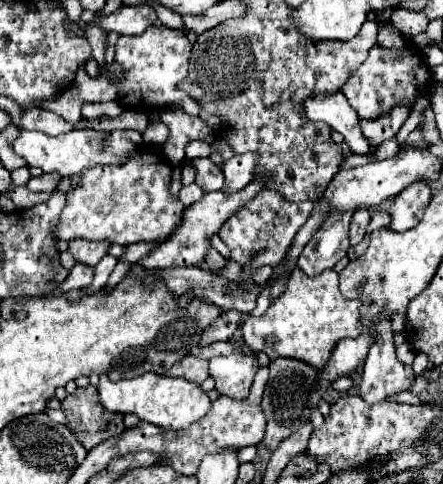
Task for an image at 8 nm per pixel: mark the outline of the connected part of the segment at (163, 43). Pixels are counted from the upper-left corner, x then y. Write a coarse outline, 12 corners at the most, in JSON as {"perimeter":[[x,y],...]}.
{"perimeter":[[151,26],[119,36],[117,102],[145,114],[201,104],[179,88],[193,44]]}

